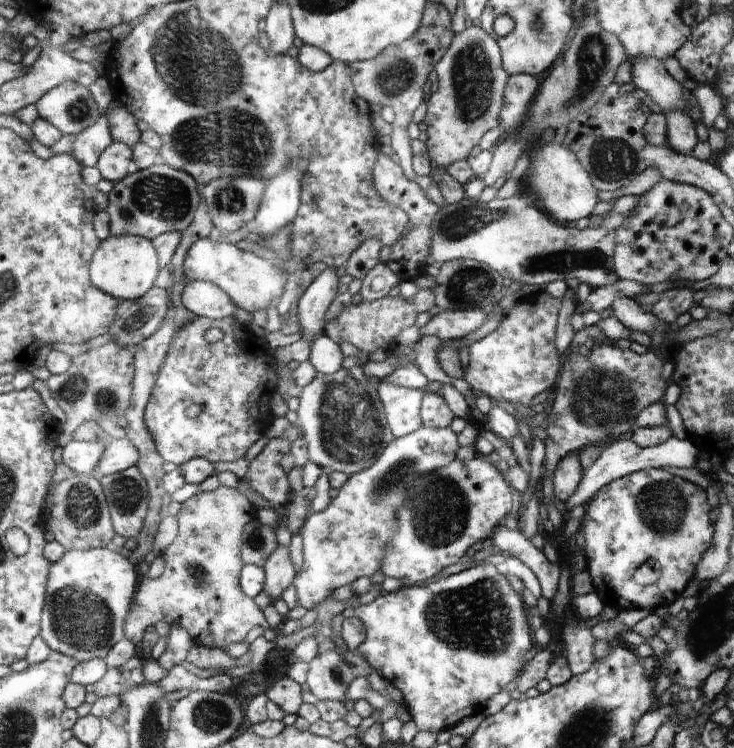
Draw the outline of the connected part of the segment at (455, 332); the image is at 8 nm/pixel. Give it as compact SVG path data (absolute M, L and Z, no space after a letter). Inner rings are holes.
M442 310L420 328L420 334L437 336L442 342L473 334L491 317L484 310Z

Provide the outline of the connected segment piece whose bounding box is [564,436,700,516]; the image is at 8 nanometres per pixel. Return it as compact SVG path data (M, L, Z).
M675 436L668 438L662 445L653 447L640 448L630 439L620 439L620 442L609 442L603 445L602 453L598 456L594 464L588 468L588 472L584 474L578 492L564 502L567 511L566 516L569 516L572 509L576 508L576 506L580 504L586 506L598 490L623 476L648 469L694 467L697 464L699 449L687 438L678 439Z

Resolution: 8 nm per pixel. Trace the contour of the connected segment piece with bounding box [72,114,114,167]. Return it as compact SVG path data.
M103 114L94 125L74 136L72 155L85 167L95 167L99 162L98 156L102 156L113 140L111 126L108 126L108 119Z

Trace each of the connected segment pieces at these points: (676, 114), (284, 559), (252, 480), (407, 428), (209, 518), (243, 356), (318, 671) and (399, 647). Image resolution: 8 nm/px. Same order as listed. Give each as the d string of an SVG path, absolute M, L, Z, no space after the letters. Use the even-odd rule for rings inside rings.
M680 108L663 113L667 122L667 145L679 154L692 155L699 141L692 117Z
M276 546L276 550L268 556L263 569L265 572L263 589L270 596L271 600L280 598L280 594L284 594L284 590L298 576L295 572L294 564L291 562L289 546Z
M288 438L270 439L262 451L250 461L245 475L245 481L250 489L266 499L270 508L275 511L292 500L286 474L280 466L280 460L288 452L290 452Z
M383 380L378 383L379 399L384 405L385 414L388 417L388 426L392 430L392 434L395 434L395 438L406 437L407 434L414 433L423 424L422 415L422 400L423 390L410 390L405 386L396 386Z
M220 485L216 490L202 491L180 504L176 515L178 536L164 550L164 572L155 578L144 577L138 592L134 595L132 610L126 616L124 633L126 639L139 645L144 638L144 630L171 615L173 620L186 629L194 643L208 648L221 648L226 651L230 644L242 642L250 628L270 628L264 613L242 588L241 576L244 567L242 560L242 533L246 524L252 522L252 504L234 487Z
M194 316L175 332L144 410L144 424L163 462L173 462L179 467L196 457L216 464L240 460L248 448L264 434L264 428L270 424L271 412L262 410L260 398L266 388L274 388L276 392L277 360L268 354L263 339L256 337L256 340L250 340L246 328L246 318L239 316L220 320ZM212 328L220 328L224 332L222 340L208 342L204 338L204 334Z
M332 649L308 663L306 684L318 700L345 701L346 690L354 680L350 666L342 660L340 651Z
M480 563L469 569L452 573L450 576L437 579L434 582L422 583L420 586L406 586L405 584L398 590L391 593L385 592L378 596L373 602L361 605L355 608L355 615L358 620L366 626L366 638L364 642L358 646L358 652L363 658L377 670L388 682L398 688L404 698L404 706L414 720L419 731L424 732L442 732L452 728L454 724L458 724L460 720L474 716L478 712L482 712L486 708L486 700L490 696L494 696L496 692L500 692L502 686L506 686L508 682L512 682L514 678L518 678L524 664L522 658L524 654L532 648L532 638L530 638L530 626L526 620L526 614L522 612L522 602L520 596L512 590L512 586L508 584L502 572L498 572L492 563Z

